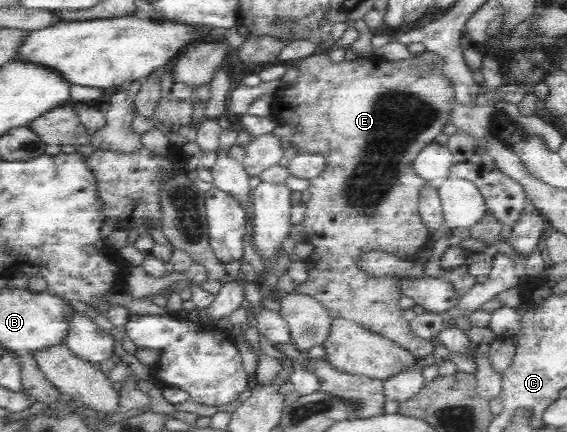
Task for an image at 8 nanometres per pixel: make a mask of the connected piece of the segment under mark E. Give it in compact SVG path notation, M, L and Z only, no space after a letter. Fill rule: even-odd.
M324 51L288 65L299 70L298 81L291 88L283 86L277 93L273 94L270 117L275 119L276 125L289 124L298 128L297 134L287 137L284 140L286 144L294 145L298 149L298 153L317 153L325 156L325 169L323 169L321 175L310 179L308 182L310 199L306 203L305 215L302 221L305 230L305 241L312 245L313 250L313 253L305 259L306 263L309 264L309 267L307 267L309 277L307 277L305 283L298 285L292 293L307 295L315 299L327 311L329 318L341 318L356 322L368 331L377 332L378 335L385 336L386 339L393 341L399 347L405 348L415 358L423 359L435 351L436 343L415 336L410 329L410 323L402 319L402 309L399 305L399 299L402 298L402 294L400 293L400 277L397 275L369 275L369 273L361 269L361 266L357 262L365 253L369 253L369 251L383 251L383 253L395 255L395 257L399 257L401 260L414 261L417 251L430 240L429 230L423 223L420 211L418 210L420 189L427 181L416 174L413 162L417 155L421 153L421 150L430 143L433 143L435 137L439 133L443 133L445 125L450 123L450 109L453 102L455 102L453 84L444 76L441 58L436 53L429 51L404 60L388 60L373 54L367 57L357 57L351 61L343 60L341 63L333 63L328 56L328 52Z

